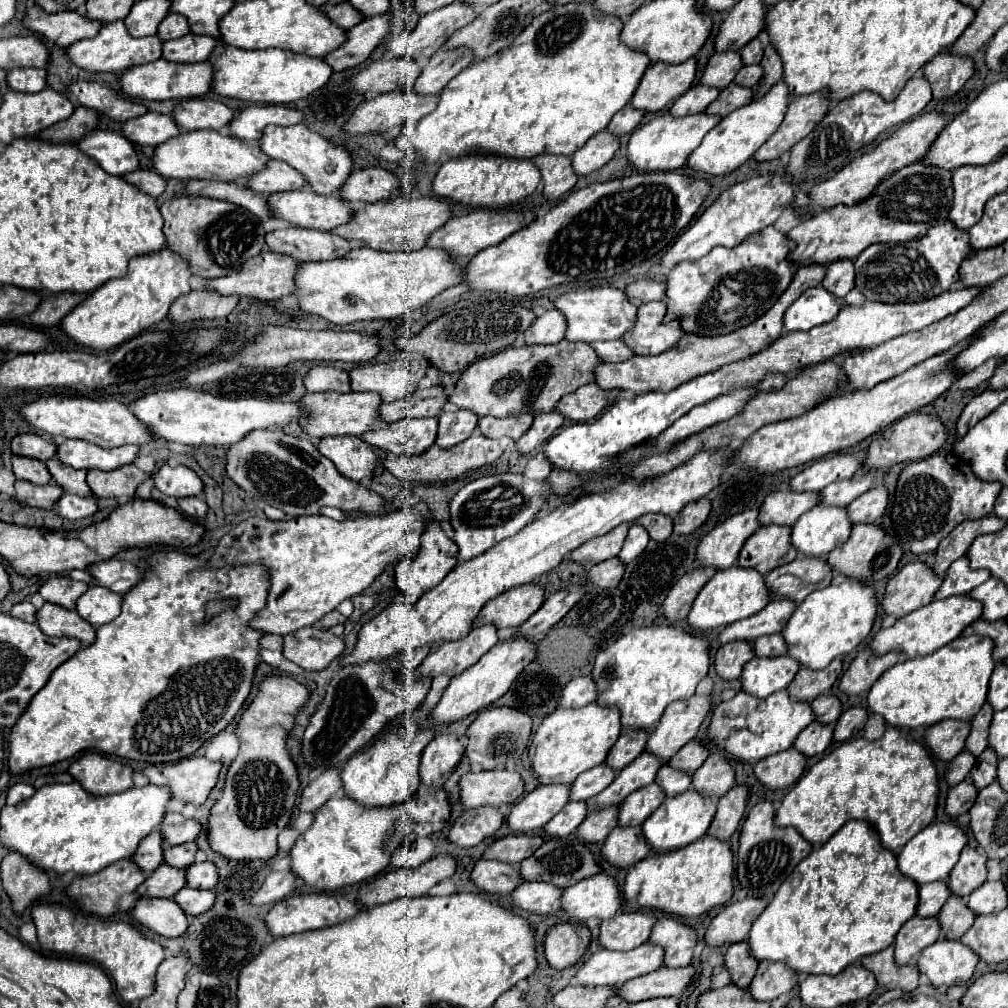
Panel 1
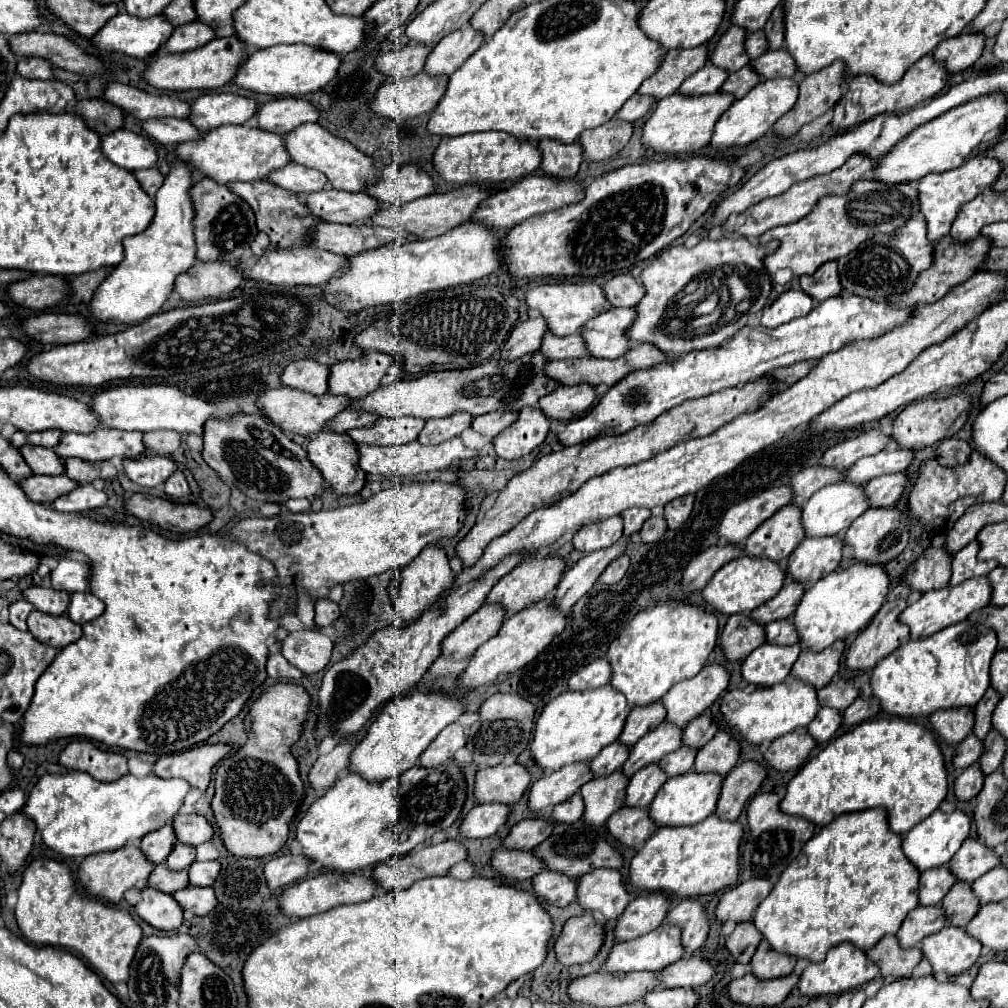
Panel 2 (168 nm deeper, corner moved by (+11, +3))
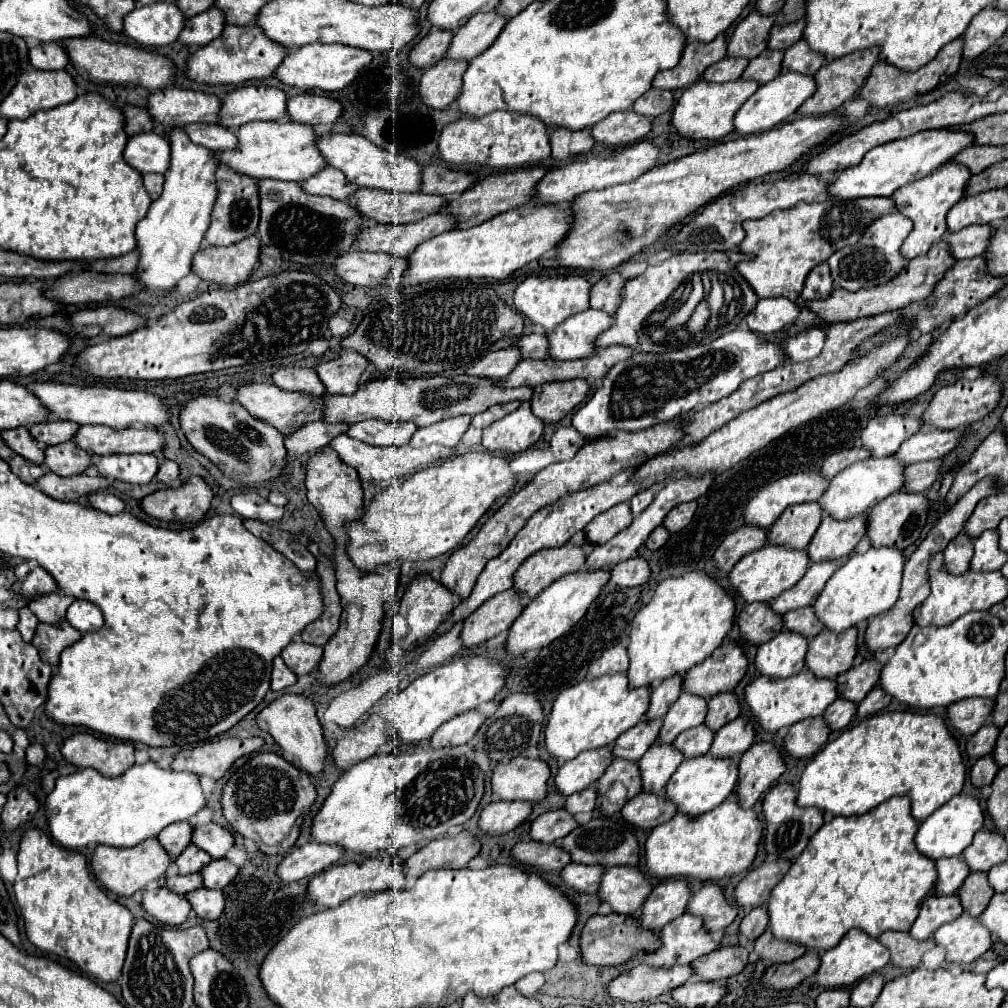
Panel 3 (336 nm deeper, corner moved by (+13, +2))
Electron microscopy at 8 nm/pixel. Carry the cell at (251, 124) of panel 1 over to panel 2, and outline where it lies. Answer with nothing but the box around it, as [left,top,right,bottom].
[254,97,320,133]

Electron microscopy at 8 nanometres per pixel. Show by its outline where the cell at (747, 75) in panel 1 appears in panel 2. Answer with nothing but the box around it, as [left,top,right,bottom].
[752,47,798,79]

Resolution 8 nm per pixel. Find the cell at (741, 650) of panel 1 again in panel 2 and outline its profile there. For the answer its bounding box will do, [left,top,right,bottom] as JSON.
[720,613,766,661]

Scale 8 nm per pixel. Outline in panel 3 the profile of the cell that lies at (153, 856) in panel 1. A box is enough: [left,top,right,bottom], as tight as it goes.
[158,822,192,858]

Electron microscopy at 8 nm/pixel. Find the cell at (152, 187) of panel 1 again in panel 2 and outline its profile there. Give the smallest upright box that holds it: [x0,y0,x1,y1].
[134,169,164,197]

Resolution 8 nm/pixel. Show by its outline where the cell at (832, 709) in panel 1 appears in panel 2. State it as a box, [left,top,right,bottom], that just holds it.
[818,679,860,711]

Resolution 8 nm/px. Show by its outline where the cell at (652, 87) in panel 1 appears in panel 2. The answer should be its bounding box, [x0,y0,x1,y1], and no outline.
[638,45,710,99]

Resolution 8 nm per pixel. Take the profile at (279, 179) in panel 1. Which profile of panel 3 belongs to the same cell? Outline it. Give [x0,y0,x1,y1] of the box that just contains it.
[300,168,358,200]

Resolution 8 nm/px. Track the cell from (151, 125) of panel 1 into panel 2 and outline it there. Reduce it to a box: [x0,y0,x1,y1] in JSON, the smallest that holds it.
[144,117,202,145]

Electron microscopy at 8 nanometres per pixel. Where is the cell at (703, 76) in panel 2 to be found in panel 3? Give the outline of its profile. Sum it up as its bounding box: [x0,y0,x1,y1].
[702,58,748,84]

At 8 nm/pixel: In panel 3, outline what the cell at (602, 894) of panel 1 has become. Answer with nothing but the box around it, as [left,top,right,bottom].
[598,866,652,916]

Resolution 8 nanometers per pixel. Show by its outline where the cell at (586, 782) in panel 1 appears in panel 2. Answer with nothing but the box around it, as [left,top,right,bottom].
[590,741,630,777]

